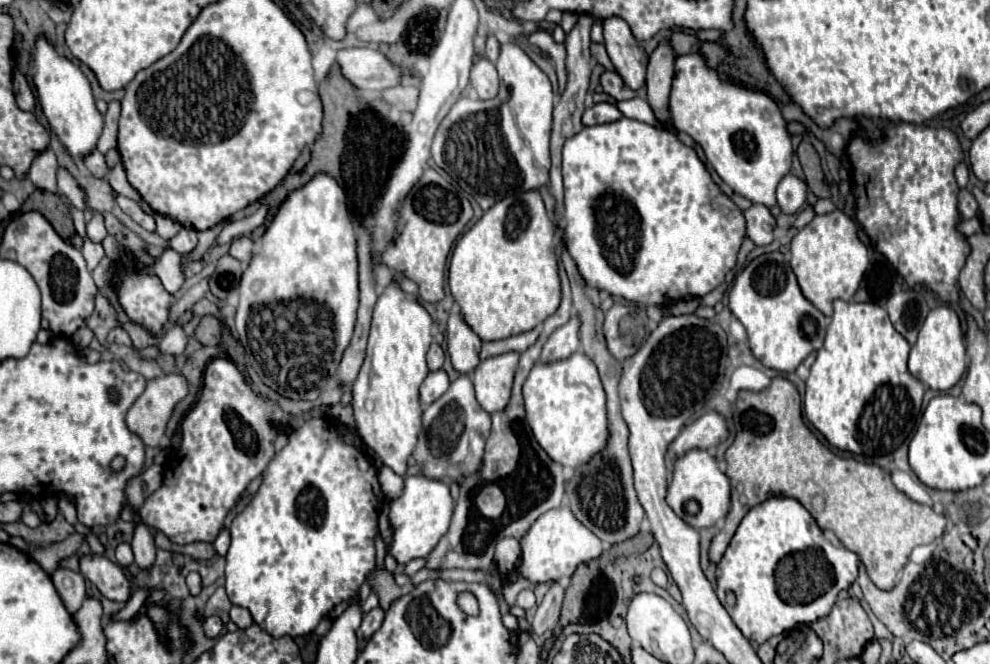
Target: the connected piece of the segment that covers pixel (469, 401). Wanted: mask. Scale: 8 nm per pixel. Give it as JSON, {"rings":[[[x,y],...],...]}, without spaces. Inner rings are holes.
{"rings":[[[459,376],[447,392],[425,408],[421,418],[421,432],[417,436],[417,446],[413,450],[413,460],[421,466],[421,476],[441,480],[445,484],[459,482],[467,472],[475,472],[481,466],[485,440],[491,432],[491,416],[481,410],[475,400],[475,392],[469,376]],[[471,456],[469,466],[465,466],[465,458]]]}

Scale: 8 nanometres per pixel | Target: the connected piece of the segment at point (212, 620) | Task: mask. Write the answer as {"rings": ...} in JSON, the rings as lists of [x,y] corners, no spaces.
{"rings":[[[209,616],[209,618],[205,618],[205,622],[203,622],[203,632],[205,632],[207,638],[217,638],[217,636],[221,634],[221,630],[223,630],[223,622],[219,620],[219,616]]]}

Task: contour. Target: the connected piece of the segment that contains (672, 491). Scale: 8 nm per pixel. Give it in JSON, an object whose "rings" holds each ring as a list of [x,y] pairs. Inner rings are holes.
{"rings":[[[689,450],[685,456],[681,456],[673,464],[673,478],[667,492],[667,504],[673,508],[673,512],[687,522],[693,528],[709,528],[715,526],[721,518],[727,516],[731,506],[731,486],[729,478],[717,468],[717,462],[713,456],[707,454],[707,450]],[[697,502],[699,510],[689,512],[687,504]]]}

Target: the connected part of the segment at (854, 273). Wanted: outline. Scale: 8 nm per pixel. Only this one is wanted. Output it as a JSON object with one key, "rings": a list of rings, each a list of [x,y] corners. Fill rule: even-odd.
{"rings":[[[835,210],[831,214],[823,214],[823,216],[815,216],[805,228],[801,228],[795,238],[791,240],[791,268],[797,276],[797,282],[799,282],[799,288],[803,292],[803,296],[819,310],[823,312],[825,316],[831,316],[833,314],[833,306],[831,302],[835,298],[841,298],[841,300],[851,300],[855,290],[859,288],[859,282],[867,270],[867,264],[869,264],[869,248],[861,242],[859,238],[859,228],[857,224],[841,210]]]}

